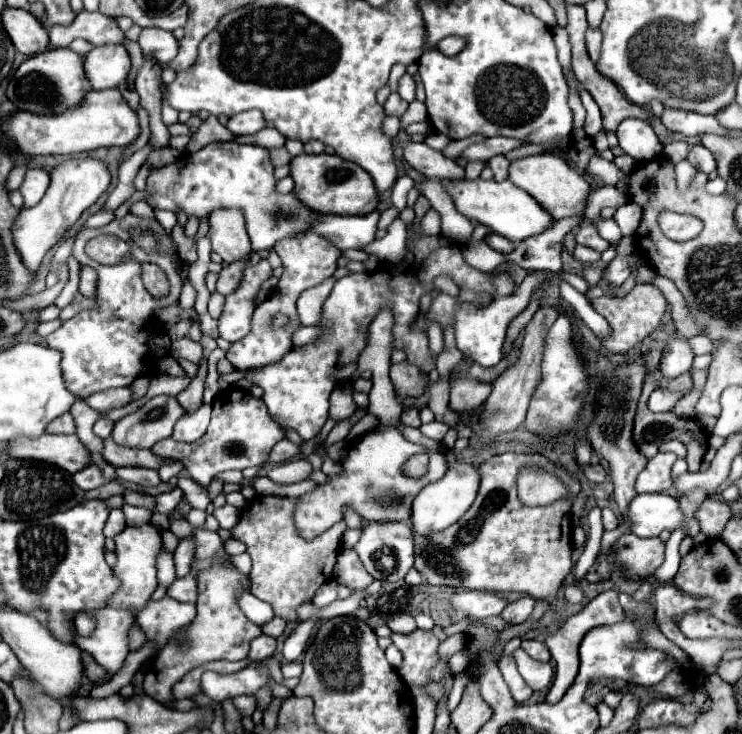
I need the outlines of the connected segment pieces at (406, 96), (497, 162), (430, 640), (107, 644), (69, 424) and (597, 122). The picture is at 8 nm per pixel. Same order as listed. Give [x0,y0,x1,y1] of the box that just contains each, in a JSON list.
[[399,74,415,102],[489,156,509,182],[391,630,439,687],[73,608,135,674],[47,414,75,434],[581,90,603,138]]

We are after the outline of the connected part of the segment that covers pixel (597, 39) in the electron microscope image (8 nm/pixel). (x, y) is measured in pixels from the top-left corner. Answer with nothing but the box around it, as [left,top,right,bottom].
[585,26,603,64]

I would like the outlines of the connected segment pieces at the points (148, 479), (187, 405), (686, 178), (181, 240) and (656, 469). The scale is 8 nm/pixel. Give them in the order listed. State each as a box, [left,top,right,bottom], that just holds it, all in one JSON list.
[[117,468,161,488],[177,370,208,412],[675,160,697,190],[173,226,197,264],[635,452,677,494]]

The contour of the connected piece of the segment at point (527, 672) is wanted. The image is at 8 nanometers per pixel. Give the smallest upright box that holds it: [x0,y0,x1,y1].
[513,648,553,690]

